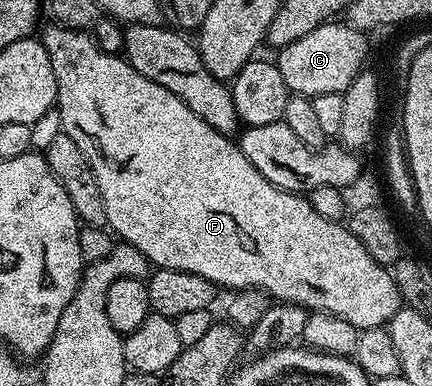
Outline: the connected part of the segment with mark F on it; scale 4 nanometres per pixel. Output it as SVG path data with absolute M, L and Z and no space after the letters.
M49 24L45 35L40 35L39 40L45 46L47 56L51 60L51 68L55 72L57 85L55 109L61 117L61 129L67 136L71 136L71 140L75 140L75 144L79 144L79 152L83 152L89 167L93 170L95 180L99 184L99 192L103 196L108 229L124 245L133 246L139 252L143 252L146 260L156 269L191 272L195 276L203 276L203 280L211 280L218 288L225 289L226 286L229 292L263 290L270 299L277 302L292 302L295 306L304 306L309 312L314 310L331 312L347 320L347 324L355 324L359 331L385 326L393 319L395 312L402 309L401 293L392 273L379 265L371 256L371 252L363 248L363 244L359 244L359 240L350 232L348 225L323 220L323 216L319 216L319 212L311 208L308 197L268 182L259 172L259 168L255 168L255 164L251 164L251 160L243 156L240 145L232 137L219 133L215 128L211 128L211 124L207 124L207 120L195 116L195 112L191 112L191 108L187 108L187 104L183 104L183 100L179 100L175 92L167 92L167 88L155 84L155 80L139 76L139 72L135 72L135 68L131 68L131 64L125 61L124 57L100 49L98 43L88 33L67 30L60 24Z

